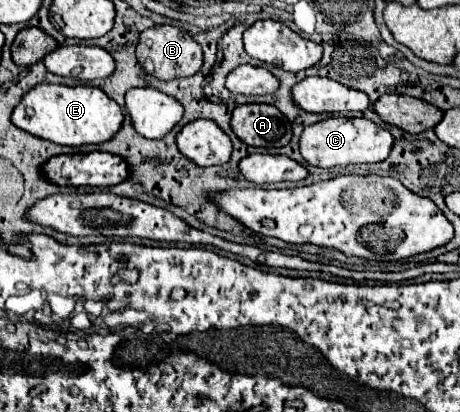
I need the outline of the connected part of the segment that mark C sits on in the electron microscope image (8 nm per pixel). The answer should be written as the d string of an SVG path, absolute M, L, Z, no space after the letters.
M330 117L304 127L298 147L308 165L314 165L314 167L342 165L344 167L350 163L380 163L388 157L392 143L394 143L394 137L366 117Z

